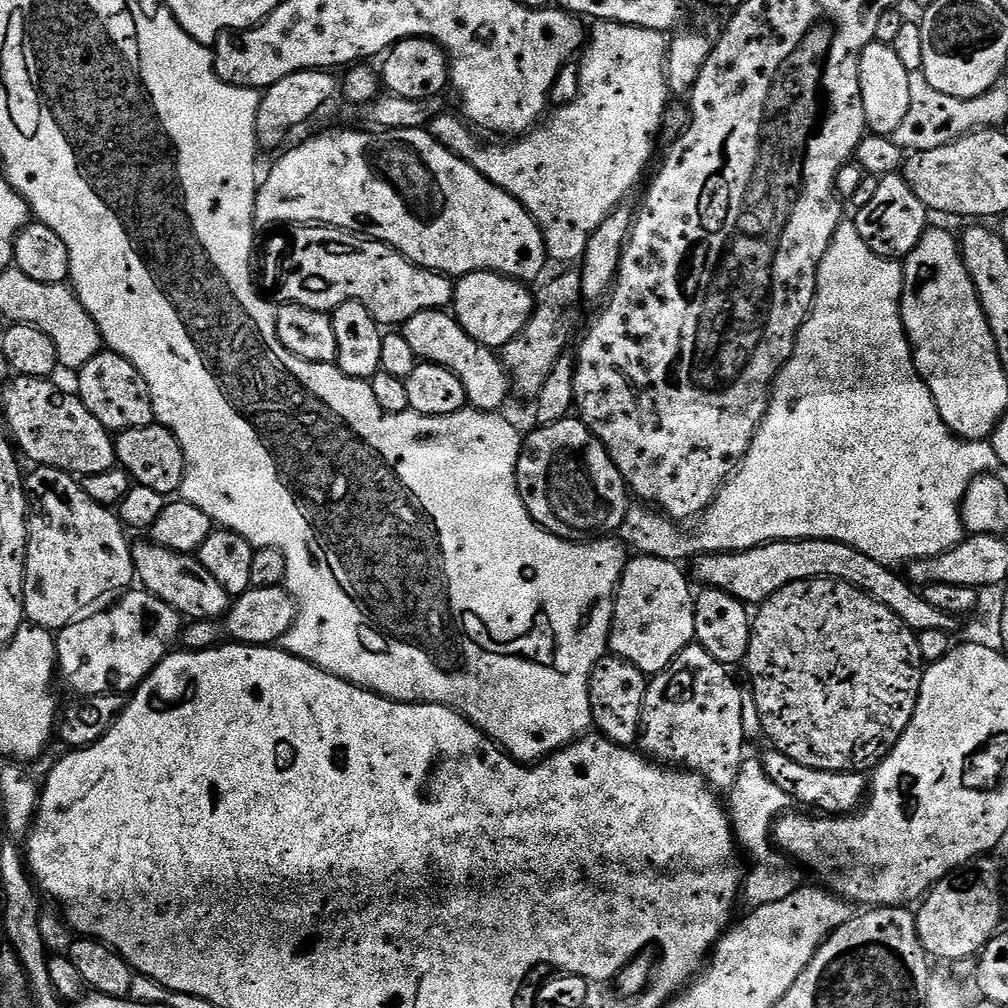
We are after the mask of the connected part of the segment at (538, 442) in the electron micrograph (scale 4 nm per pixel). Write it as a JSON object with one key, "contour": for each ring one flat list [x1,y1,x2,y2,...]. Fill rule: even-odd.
{"contour":[[579,418,563,419,536,430,523,437,516,467,520,497,536,523,564,540,577,542,619,533,630,507,630,489,602,441]]}

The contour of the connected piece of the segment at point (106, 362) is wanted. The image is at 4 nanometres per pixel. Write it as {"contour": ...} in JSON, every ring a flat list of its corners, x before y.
{"contour":[[100,351,97,356,90,358,90,362,86,362,86,366,78,369,78,376,80,381,77,382,75,391,81,402,109,432,119,434,131,428,149,428,156,420,146,378,142,378,134,365,117,352]]}

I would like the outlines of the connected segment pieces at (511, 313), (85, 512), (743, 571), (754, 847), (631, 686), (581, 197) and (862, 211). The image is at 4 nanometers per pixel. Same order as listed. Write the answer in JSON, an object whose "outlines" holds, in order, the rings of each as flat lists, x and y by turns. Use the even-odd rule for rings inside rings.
{"outlines":[[[471,272,469,276,461,276,455,281,450,308,470,338,487,348,499,350,510,342,510,338,519,334,532,317,534,296,524,288,527,287,521,281,496,272]],[[36,466,31,469,32,473,26,476,26,495,30,501,30,515,28,517,28,553,24,559,24,615,29,625,37,628,46,628,49,630,59,630,71,624,81,614,87,613,93,606,99,602,103,596,108,596,111,592,115,594,123,593,125,590,133,587,136,580,136,571,134,570,134,562,132,561,132,544,127,540,126,529,120,523,119,515,113,509,104,508,98,502,94,502,94,498,90,498,90,494,86,494,83,483,70,472,63,472,57,468,46,468]],[[775,540,773,544,760,544,756,548,751,548,749,552,717,552,715,554,700,554,697,557,691,575,693,577,696,575,704,588,717,588,744,601,749,606,763,604,778,590,782,590,786,585,794,582,822,579,841,580,850,586,861,588,866,595,873,596,878,602,882,602,887,608,894,610,894,614,898,614,898,618,902,618,902,622,906,622,906,626,917,634,926,630,942,630,951,633,952,627,958,624,957,617,942,614,942,610,934,610,934,606,930,606,930,602,926,602,923,594,917,591,901,573,901,577,896,573,899,571,893,570,882,562,874,562,874,558,866,558,866,554,862,554,858,550,854,550,854,546,846,546,842,542,834,542,833,540]],[[745,758,740,763,738,778,727,796,726,807,732,822,732,835,746,860,748,855,749,862,753,864,753,868,749,872,747,869,742,880,743,899,748,899,752,908,766,902,782,902,782,898,794,894,802,884,799,874,796,873,797,865,777,849,773,840,776,821,789,811,790,801,786,790,770,782,759,759]],[[605,654,593,666,588,689,590,690,592,723,598,729,599,735,625,746,632,746,637,743,648,682,649,677,645,672,638,670,638,666,626,662,621,656]],[[609,20,591,26,590,39,582,52,584,60,579,61,578,98,566,106,556,108,531,132,525,132,508,143,476,144,477,133,473,125,459,115,451,116,448,110,441,112,426,125,426,131,442,142,442,146,474,165,485,178,494,182,494,186,506,189,536,219,548,248,548,257,554,262,579,261,598,226,625,203,624,195,639,182,644,167,651,162,656,152,660,130,664,126,664,111,670,103,668,79,665,76,669,41,665,33,629,24,615,24]],[[891,172,880,177,878,191,866,206,855,209,854,223,862,242,874,250,874,254,885,256,887,260,903,261,918,246,924,231,930,227,930,213,918,194,905,182,900,172]]]}

